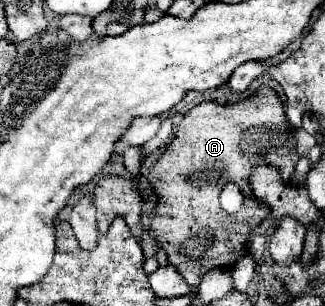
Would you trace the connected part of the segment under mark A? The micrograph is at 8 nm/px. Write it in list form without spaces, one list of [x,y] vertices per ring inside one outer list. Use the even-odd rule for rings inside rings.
[[[261,86],[255,94],[235,104],[231,102],[219,104],[213,100],[201,102],[199,106],[191,108],[183,116],[177,130],[181,130],[181,136],[169,144],[169,148],[161,154],[161,158],[149,170],[149,176],[147,176],[161,198],[161,202],[155,208],[157,214],[153,216],[151,236],[167,252],[169,264],[173,264],[179,270],[179,274],[187,280],[187,284],[197,286],[211,268],[217,268],[217,266],[233,268],[237,260],[247,256],[247,242],[251,240],[253,230],[259,224],[263,224],[263,220],[269,214],[267,208],[263,208],[263,204],[259,204],[257,200],[251,200],[251,188],[247,188],[247,176],[253,166],[271,164],[273,168],[279,168],[283,178],[291,178],[299,160],[297,136],[295,136],[295,128],[285,118],[281,98],[269,86]],[[227,182],[237,184],[245,194],[245,202],[241,210],[235,214],[227,214],[219,204],[219,194]]]

